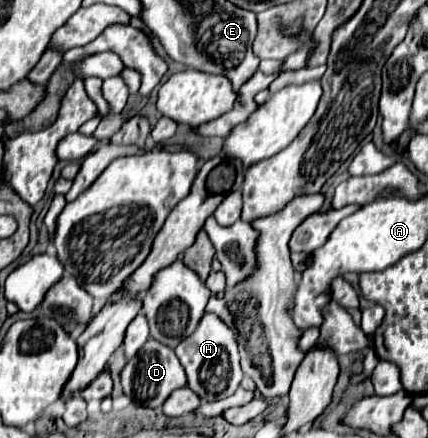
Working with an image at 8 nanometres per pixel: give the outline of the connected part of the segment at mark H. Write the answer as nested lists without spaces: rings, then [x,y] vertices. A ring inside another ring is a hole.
[[[206,312],[202,320],[198,322],[198,328],[190,334],[190,338],[182,340],[176,348],[176,356],[182,360],[182,366],[188,376],[188,386],[202,398],[202,400],[218,400],[232,396],[242,380],[242,368],[240,368],[240,356],[238,356],[238,342],[234,340],[234,334],[226,324]]]

